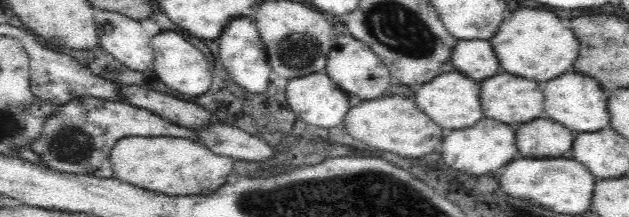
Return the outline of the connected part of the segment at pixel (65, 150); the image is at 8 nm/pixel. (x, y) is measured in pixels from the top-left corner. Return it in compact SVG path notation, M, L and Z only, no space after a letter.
M83 96L73 98L57 106L45 123L41 135L29 143L28 148L39 156L41 165L61 173L90 175L99 179L116 178L110 162L113 146L126 137L185 137L197 141L197 134L177 124L121 101L107 101L99 97Z

